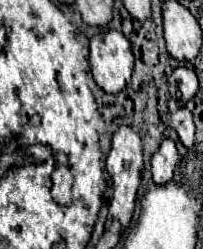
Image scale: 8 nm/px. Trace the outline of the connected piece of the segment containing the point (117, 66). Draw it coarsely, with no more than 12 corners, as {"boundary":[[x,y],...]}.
{"boundary":[[120,31],[90,39],[98,87],[120,93],[134,53]]}

